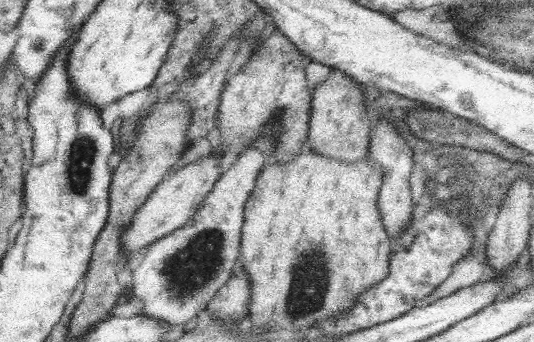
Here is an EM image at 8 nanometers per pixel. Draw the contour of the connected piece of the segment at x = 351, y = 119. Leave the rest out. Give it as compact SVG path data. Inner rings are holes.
M334 68L332 75L313 91L312 114L307 147L342 162L362 161L369 154L372 135L370 101L360 91L356 80Z

